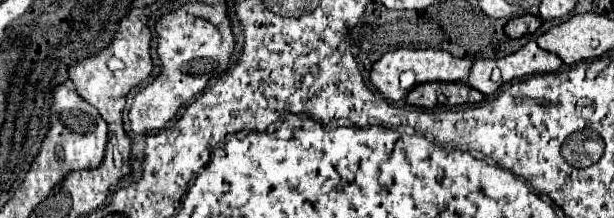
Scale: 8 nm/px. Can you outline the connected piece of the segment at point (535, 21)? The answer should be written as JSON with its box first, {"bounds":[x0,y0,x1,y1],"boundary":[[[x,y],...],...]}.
{"bounds":[504,16,542,38],"boundary":[[[518,16],[518,18],[512,18],[506,26],[504,26],[504,32],[506,36],[510,38],[522,38],[526,34],[534,34],[538,28],[542,26],[542,20],[538,16]]]}

